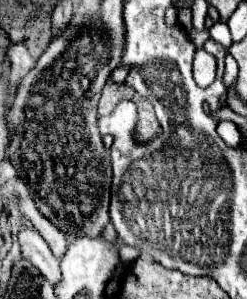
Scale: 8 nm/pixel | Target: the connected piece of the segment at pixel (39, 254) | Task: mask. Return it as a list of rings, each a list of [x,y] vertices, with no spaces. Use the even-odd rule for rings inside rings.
[[[22,226],[18,232],[18,244],[22,250],[22,258],[28,260],[34,268],[38,268],[48,278],[48,282],[56,282],[60,278],[58,260],[52,256],[48,244],[34,228]]]

